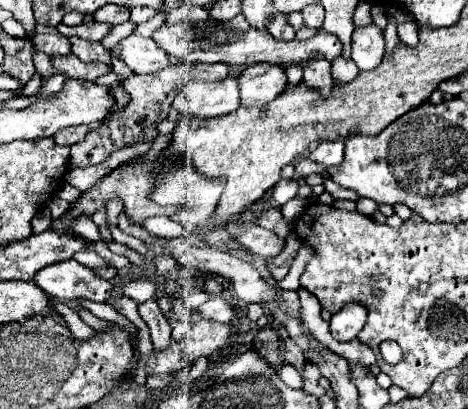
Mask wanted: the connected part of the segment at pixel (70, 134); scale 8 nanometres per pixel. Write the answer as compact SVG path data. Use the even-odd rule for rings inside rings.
M95 122L95 124L89 124L89 126L73 126L73 128L65 128L65 130L57 132L57 134L53 136L53 140L55 140L57 146L73 146L73 144L85 140L85 134L87 134L89 130L93 130L93 128L97 128L99 124L101 124L101 122Z

